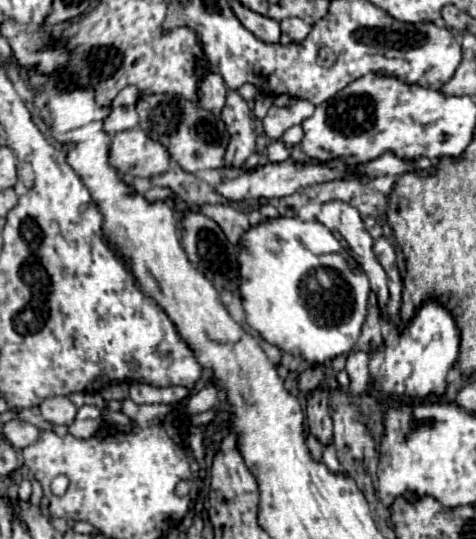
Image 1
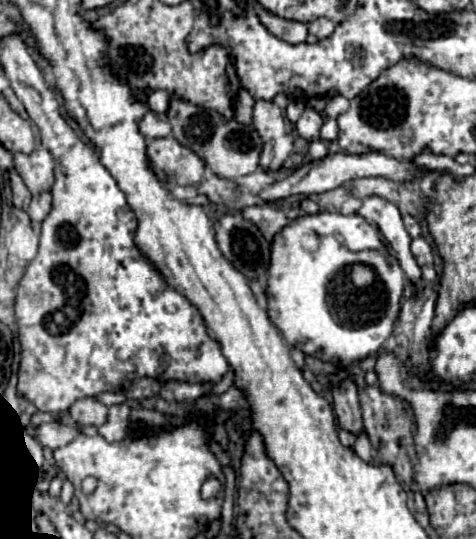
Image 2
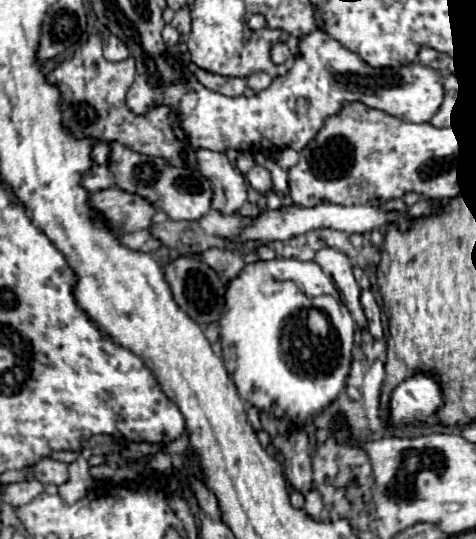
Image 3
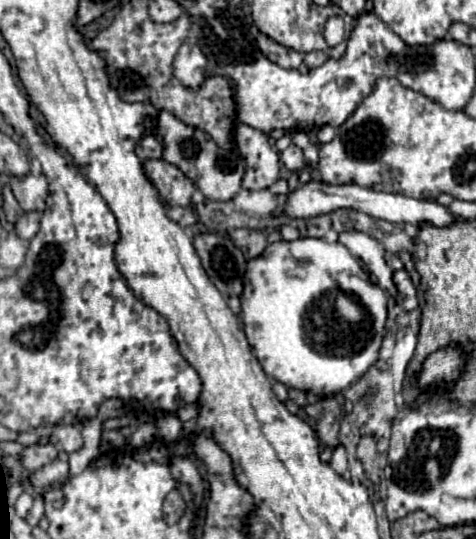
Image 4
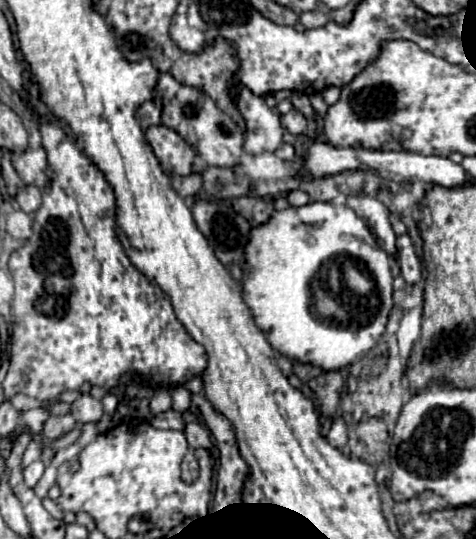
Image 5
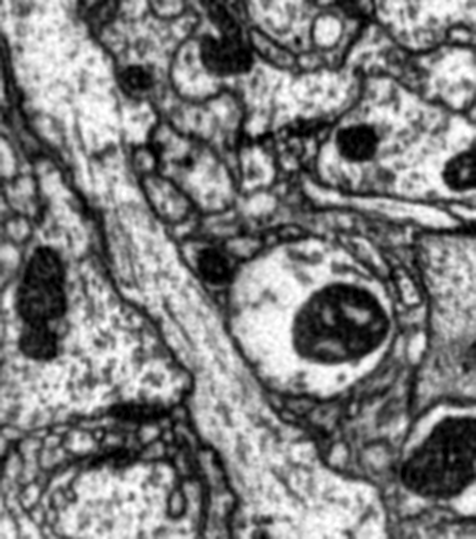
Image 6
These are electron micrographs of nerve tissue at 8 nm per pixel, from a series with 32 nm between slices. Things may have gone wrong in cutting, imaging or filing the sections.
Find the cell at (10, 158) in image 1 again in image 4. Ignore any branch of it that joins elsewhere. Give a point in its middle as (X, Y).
(32, 193)

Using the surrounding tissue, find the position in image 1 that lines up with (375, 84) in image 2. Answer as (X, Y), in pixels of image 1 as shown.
(343, 90)

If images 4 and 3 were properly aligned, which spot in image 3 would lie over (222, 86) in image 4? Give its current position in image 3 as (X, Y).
(171, 116)

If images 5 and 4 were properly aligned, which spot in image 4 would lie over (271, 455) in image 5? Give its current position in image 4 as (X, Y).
(273, 482)

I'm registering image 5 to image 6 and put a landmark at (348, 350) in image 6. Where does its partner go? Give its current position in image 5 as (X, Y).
(349, 322)

